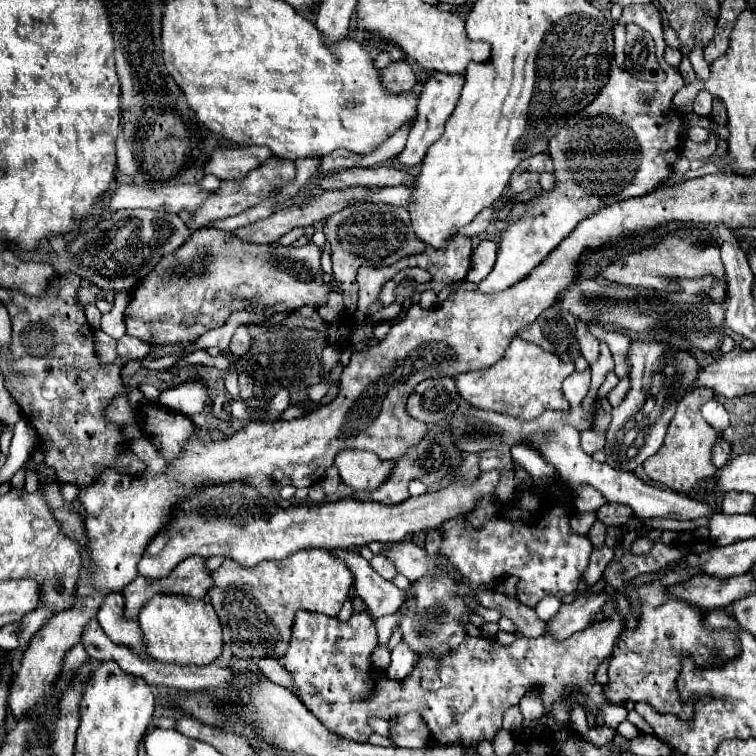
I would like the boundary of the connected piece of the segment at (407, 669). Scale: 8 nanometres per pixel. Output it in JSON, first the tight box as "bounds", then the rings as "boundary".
{"bounds":[387,641,417,679],"boundary":[[[401,641],[393,651],[391,651],[391,665],[387,669],[387,675],[391,679],[403,679],[411,673],[413,669],[413,659],[417,661],[417,655],[413,653],[413,649],[409,649],[409,645],[405,641]]]}

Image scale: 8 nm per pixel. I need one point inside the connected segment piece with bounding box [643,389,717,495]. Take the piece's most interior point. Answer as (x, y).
(685, 459)

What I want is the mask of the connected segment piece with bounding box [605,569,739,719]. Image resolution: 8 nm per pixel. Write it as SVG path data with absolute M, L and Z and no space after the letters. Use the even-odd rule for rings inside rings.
M683 569L669 571L663 579L643 585L641 589L629 589L627 597L643 601L639 627L629 633L623 631L615 643L613 659L609 663L609 683L605 685L605 695L613 703L625 701L645 701L653 705L659 713L675 713L681 719L693 717L693 705L683 705L675 691L675 679L681 669L681 655L693 655L697 665L705 665L713 659L713 655L721 655L723 659L735 657L739 653L739 641L731 631L715 631L709 633L703 629L703 611L693 609L685 603L673 601L665 595L665 587L685 581L699 571Z

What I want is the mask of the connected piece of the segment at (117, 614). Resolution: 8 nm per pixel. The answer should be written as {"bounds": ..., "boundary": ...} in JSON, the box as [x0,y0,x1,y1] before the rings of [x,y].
{"bounds":[97,593,151,659],"boundary":[[[109,593],[109,597],[105,597],[105,603],[97,613],[97,621],[113,643],[125,645],[133,649],[135,655],[151,659],[149,653],[145,653],[145,645],[141,645],[143,637],[141,629],[137,629],[137,619],[125,617],[125,599],[121,593]]]}

